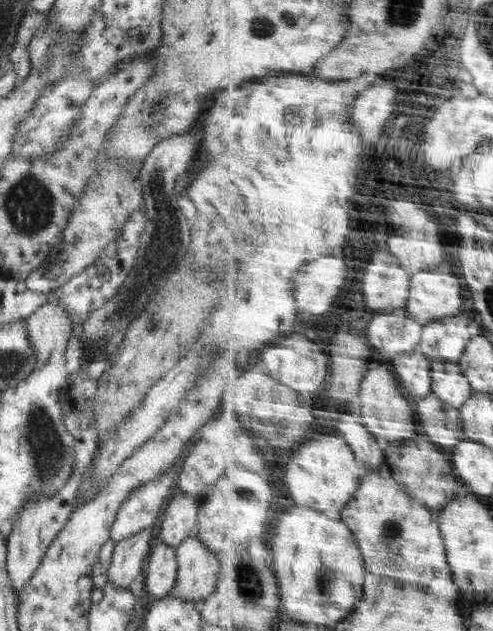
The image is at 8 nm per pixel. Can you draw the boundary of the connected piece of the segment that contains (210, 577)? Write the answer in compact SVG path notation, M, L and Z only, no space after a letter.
M198 536L184 538L174 549L177 561L174 595L199 605L215 590L220 562Z

